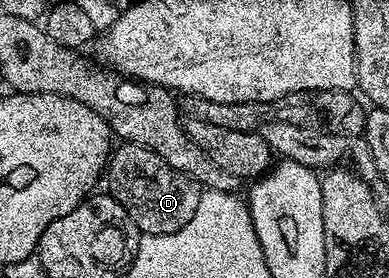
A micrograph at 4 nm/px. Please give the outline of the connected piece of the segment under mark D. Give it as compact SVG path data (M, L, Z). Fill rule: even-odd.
M121 142L112 149L107 165L108 191L127 210L131 222L135 222L138 233L146 236L175 234L195 218L195 209L199 207L202 187L190 176L184 176L179 170L167 166L159 154L147 146Z

